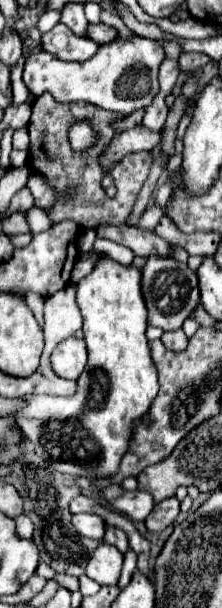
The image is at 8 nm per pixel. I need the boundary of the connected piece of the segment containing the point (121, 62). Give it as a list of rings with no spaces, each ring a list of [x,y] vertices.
[[[132,36],[128,40],[114,38],[108,44],[100,44],[98,52],[86,62],[64,62],[48,52],[38,50],[26,60],[22,80],[34,98],[50,92],[54,100],[60,103],[82,100],[98,104],[106,110],[130,114],[138,108],[146,108],[158,94],[158,68],[162,60],[164,48],[154,40],[146,40],[140,36]]]

